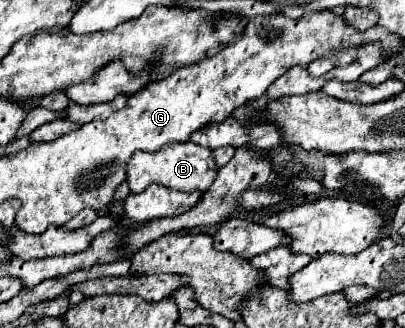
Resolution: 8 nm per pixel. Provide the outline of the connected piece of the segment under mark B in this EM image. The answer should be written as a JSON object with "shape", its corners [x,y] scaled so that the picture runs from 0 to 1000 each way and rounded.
{"shape":[[[420,433],[420,445],[400,445],[390,463],[336,463],[311,512],[311,555],[331,591],[360,579],[380,555],[444,585],[509,585],[523,567],[533,530],[538,506],[523,482],[523,457],[479,433]]]}

